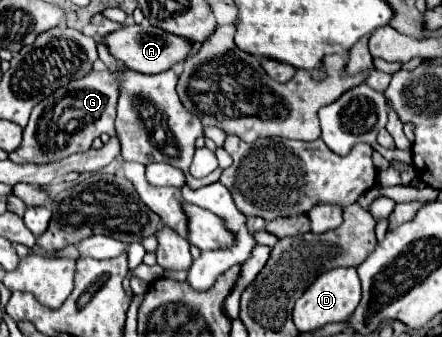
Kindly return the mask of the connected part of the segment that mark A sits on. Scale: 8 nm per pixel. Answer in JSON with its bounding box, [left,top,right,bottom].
[105,24,193,74]

